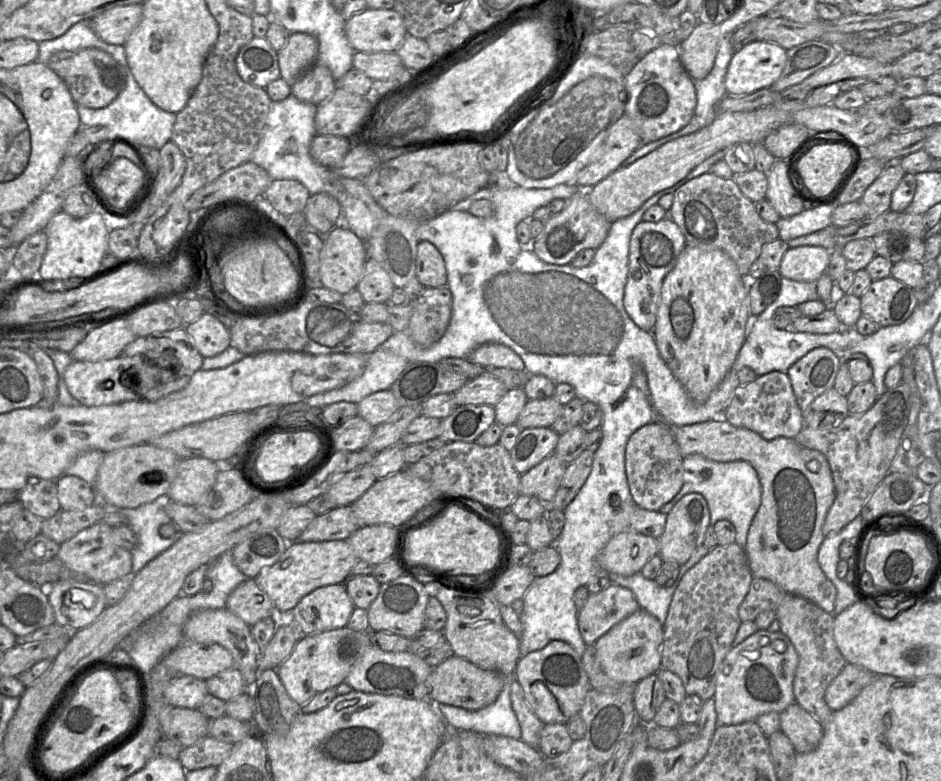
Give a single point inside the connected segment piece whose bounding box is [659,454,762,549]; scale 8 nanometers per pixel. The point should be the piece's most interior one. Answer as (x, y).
(732, 490)

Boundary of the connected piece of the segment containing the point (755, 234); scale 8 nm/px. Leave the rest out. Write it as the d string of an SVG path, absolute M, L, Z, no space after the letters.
M707 172L686 182L673 194L668 217L680 228L686 245L725 252L746 279L751 265L760 256L762 246L779 238L776 224L759 216L754 203L740 191L734 179Z

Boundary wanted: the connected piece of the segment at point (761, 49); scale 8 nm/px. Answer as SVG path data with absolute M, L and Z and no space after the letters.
M754 40L735 51L725 76L728 95L743 96L769 88L780 77L787 50L777 43Z

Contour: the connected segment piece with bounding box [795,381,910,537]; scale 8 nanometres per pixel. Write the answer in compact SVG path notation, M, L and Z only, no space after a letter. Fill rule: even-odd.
M901 381L895 388L887 389L865 413L861 415L848 414L831 427L812 429L804 426L795 437L795 440L803 447L821 452L826 457L831 468L835 486L835 499L828 510L823 525L823 534L825 537L837 534L853 519L859 516L866 501L890 472L890 465L907 426L909 413L909 386Z

